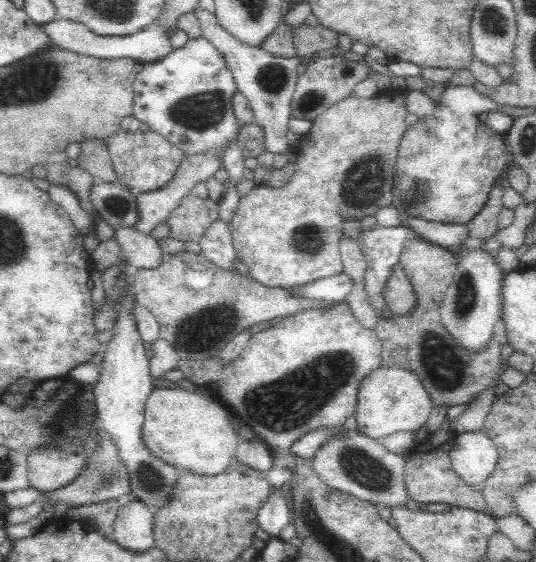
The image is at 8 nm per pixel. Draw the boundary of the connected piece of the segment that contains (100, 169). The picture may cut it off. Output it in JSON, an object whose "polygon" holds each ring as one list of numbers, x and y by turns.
{"polygon":[[85,139,80,141,81,149,77,157,78,165,88,171,96,181,119,184,116,178,108,147,103,140]]}

